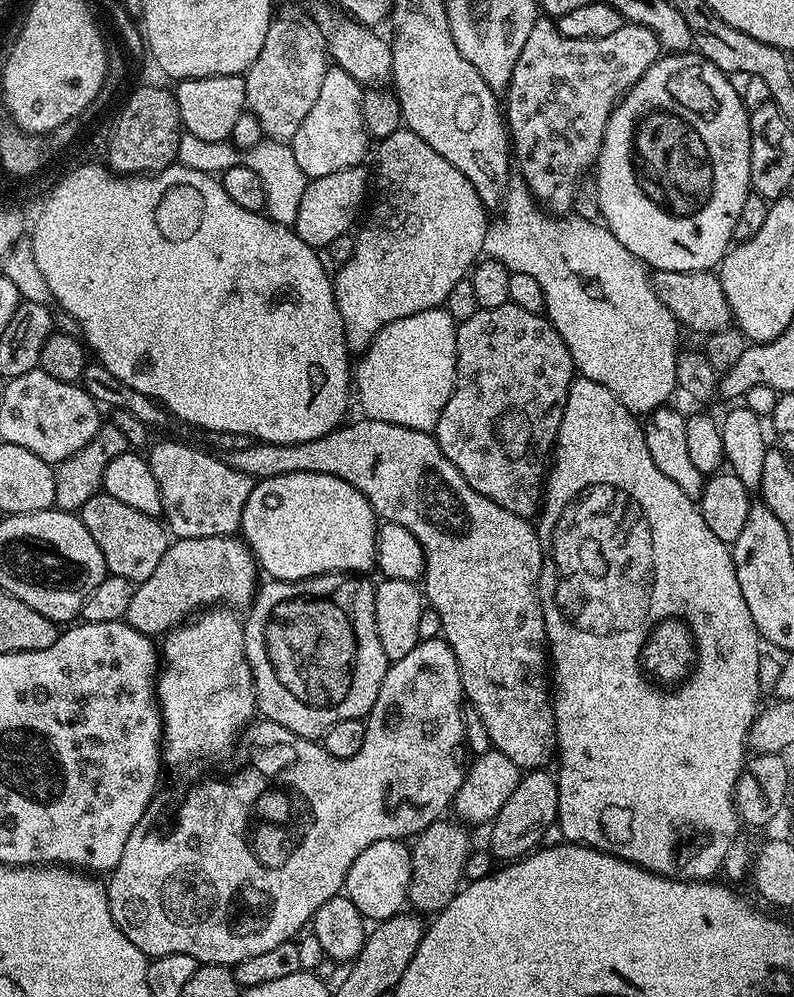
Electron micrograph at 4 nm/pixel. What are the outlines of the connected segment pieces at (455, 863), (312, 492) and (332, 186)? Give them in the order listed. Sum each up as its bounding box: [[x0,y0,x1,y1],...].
[[408,819,474,914],[240,474,378,580],[292,166,370,250]]

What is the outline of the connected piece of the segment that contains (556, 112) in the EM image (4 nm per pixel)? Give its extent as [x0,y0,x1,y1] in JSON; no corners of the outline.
[502,18,661,214]

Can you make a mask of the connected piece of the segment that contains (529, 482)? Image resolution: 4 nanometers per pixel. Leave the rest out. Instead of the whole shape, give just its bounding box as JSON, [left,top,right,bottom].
[434,302,574,518]

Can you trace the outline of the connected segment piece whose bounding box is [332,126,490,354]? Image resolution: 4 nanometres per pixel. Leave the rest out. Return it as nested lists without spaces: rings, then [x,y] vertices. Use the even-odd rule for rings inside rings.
[[[402,126],[394,134],[390,134],[384,140],[379,141],[375,145],[376,148],[376,178],[374,174],[374,184],[380,187],[380,193],[377,194],[377,204],[368,212],[368,221],[360,228],[360,233],[355,233],[356,250],[352,253],[349,260],[339,265],[338,271],[335,273],[332,289],[336,295],[336,305],[338,306],[338,314],[344,323],[344,337],[348,343],[349,349],[353,353],[363,354],[370,346],[370,342],[378,334],[378,330],[382,330],[390,322],[394,322],[398,318],[410,318],[410,314],[418,314],[422,310],[430,310],[443,305],[444,300],[450,294],[454,282],[465,279],[469,275],[470,269],[481,259],[483,253],[483,240],[486,238],[487,230],[490,225],[489,209],[484,206],[478,196],[478,191],[467,181],[466,175],[461,170],[455,169],[454,166],[442,158],[438,151],[432,150],[408,127]]]

